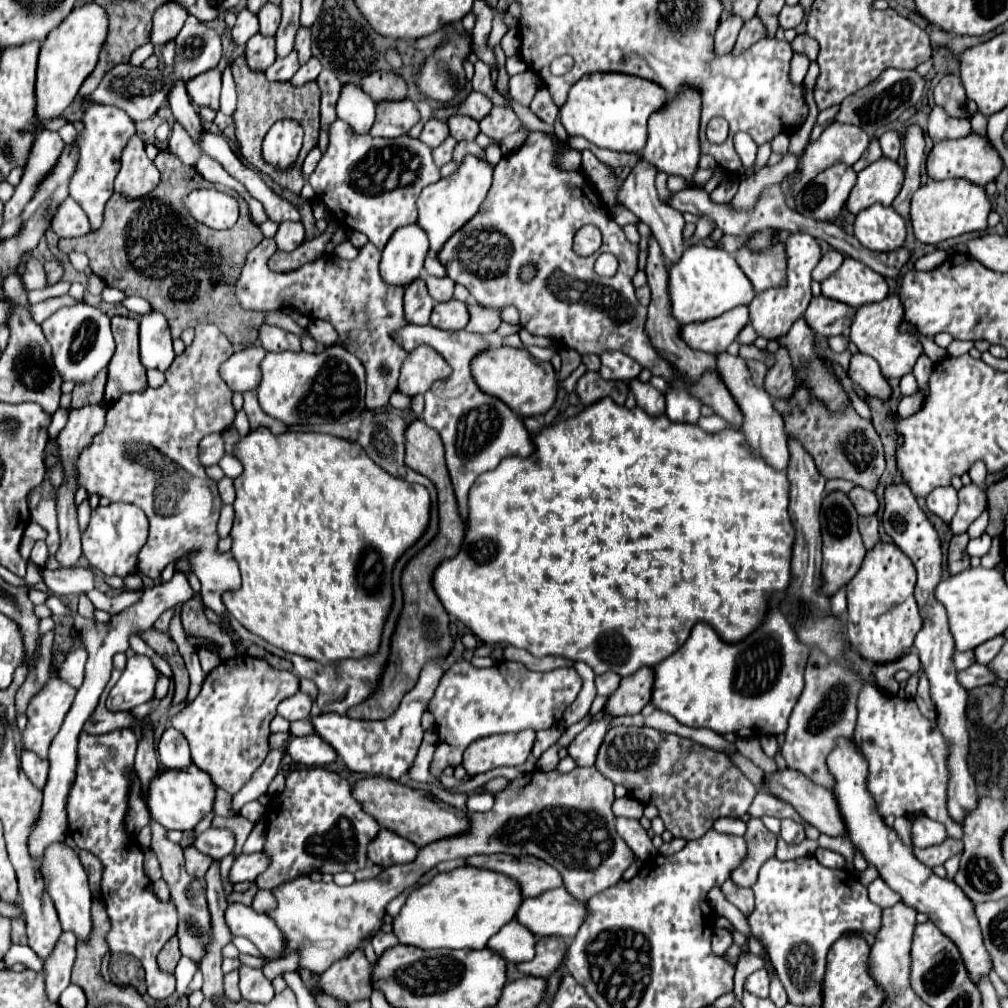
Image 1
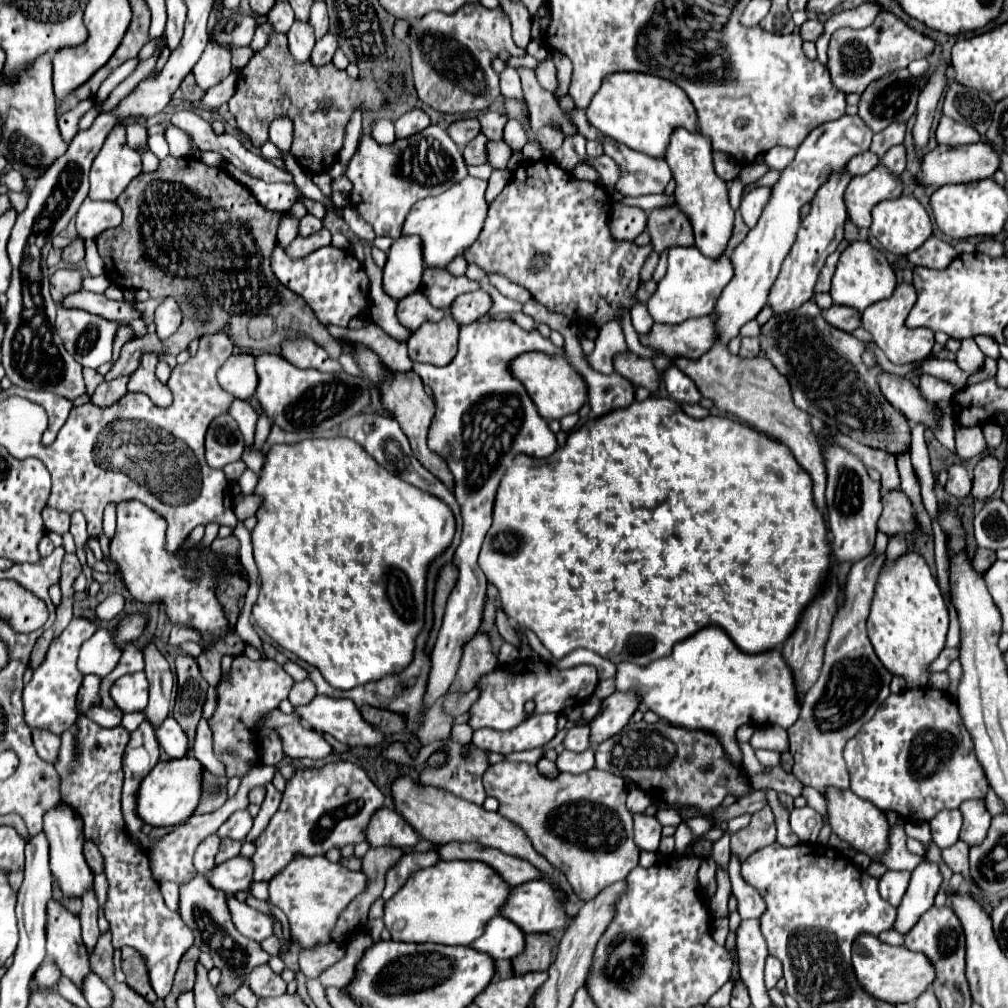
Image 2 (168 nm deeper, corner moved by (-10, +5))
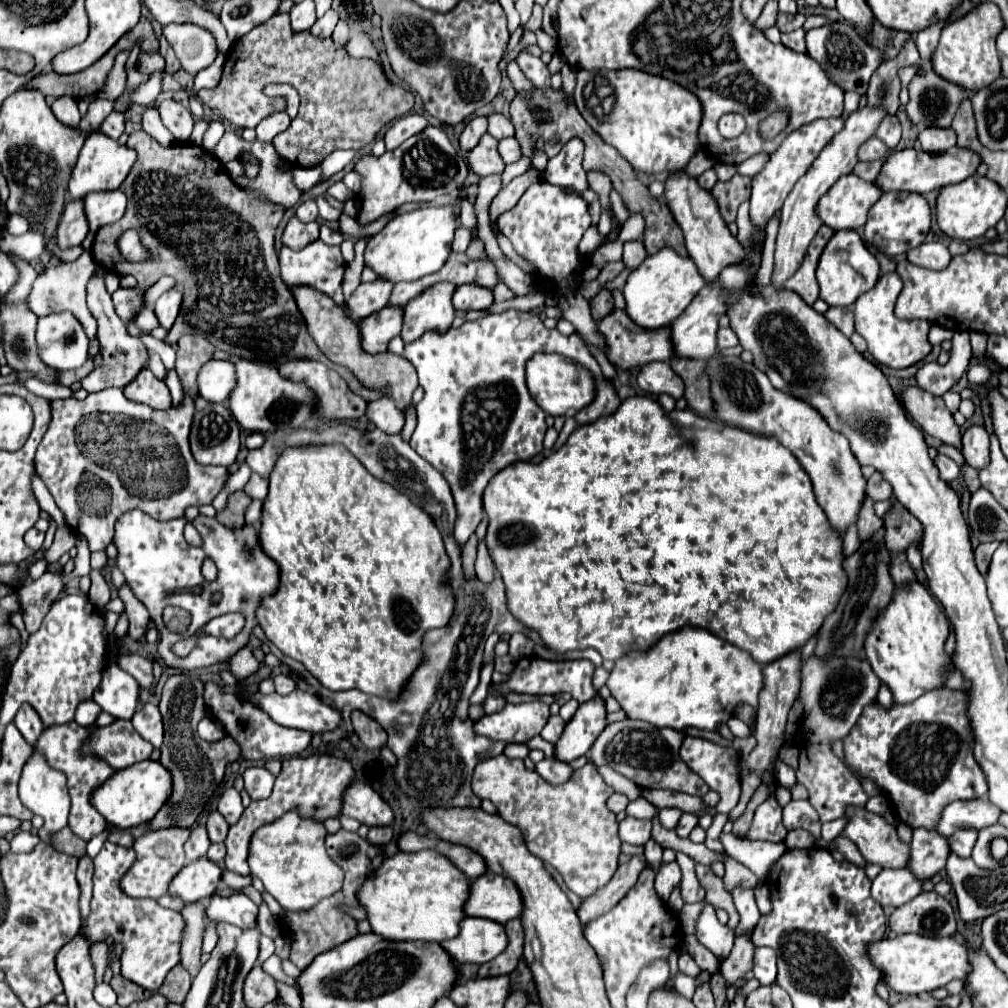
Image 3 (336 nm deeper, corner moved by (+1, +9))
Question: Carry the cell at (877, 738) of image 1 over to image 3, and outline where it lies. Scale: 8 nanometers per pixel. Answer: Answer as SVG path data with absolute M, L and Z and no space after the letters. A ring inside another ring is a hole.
M931 689L923 693L915 703L893 703L889 709L879 705L877 701L863 707L863 713L857 725L843 737L843 753L845 763L851 767L853 775L859 781L871 779L885 795L889 795L899 821L909 827L925 827L935 829L935 821L939 821L939 813L943 805L957 799L981 799L987 795L987 781L979 765L973 759L973 737L965 717L965 693L951 689Z

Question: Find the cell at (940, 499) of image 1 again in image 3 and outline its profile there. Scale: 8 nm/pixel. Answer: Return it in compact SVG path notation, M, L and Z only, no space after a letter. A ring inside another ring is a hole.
M941 453L937 455L935 465L937 465L937 469L939 469L941 479L943 479L943 481L947 481L947 483L951 483L953 479L957 479L957 477L959 477L959 473L961 473L959 465L957 465L953 459L949 459L947 455L941 455Z

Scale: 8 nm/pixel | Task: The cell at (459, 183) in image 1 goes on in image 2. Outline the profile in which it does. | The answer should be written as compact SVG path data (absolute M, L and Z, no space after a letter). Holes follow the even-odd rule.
M466 177L452 185L446 193L436 197L426 197L412 205L406 221L402 225L402 235L418 235L422 241L422 259L426 267L446 267L454 257L462 255L482 231L488 207L484 201L486 181L476 177Z

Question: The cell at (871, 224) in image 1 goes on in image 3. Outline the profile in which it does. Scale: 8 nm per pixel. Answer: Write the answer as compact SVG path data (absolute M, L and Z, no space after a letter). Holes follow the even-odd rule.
M889 191L889 193L883 193L881 199L869 209L863 237L879 253L893 257L893 255L907 253L909 249L921 245L925 241L925 235L929 233L929 227L931 227L931 209L919 193Z

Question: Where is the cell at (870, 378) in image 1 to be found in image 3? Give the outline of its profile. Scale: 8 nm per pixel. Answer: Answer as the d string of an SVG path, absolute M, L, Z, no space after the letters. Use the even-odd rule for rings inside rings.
M903 387L899 393L899 401L901 407L927 435L961 449L959 427L955 425L941 397L935 397L919 387Z

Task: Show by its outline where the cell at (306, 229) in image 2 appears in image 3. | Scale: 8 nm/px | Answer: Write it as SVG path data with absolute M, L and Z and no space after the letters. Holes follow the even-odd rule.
M303 201L297 211L295 211L297 219L303 221L303 223L309 223L309 221L315 221L317 219L317 205L315 201Z

